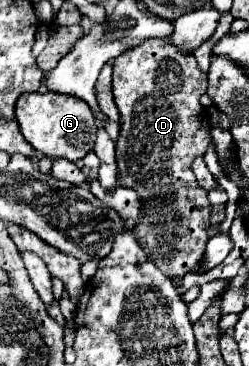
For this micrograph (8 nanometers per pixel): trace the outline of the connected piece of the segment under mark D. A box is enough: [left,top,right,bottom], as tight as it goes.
[113,40,213,280]

